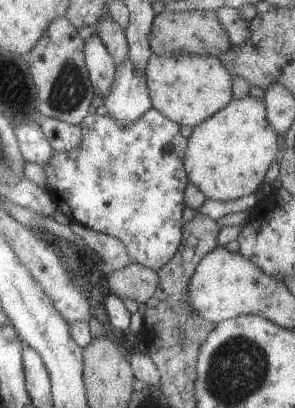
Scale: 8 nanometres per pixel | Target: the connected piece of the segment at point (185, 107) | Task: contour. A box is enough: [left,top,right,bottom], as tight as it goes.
[144,53,232,127]

